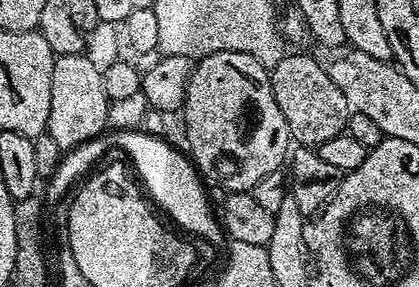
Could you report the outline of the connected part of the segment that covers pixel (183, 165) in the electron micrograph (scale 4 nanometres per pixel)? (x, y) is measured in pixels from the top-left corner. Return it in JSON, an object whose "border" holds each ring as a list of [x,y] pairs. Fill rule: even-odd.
{"border":[[[130,129],[105,132],[88,142],[84,142],[69,151],[60,161],[59,167],[52,178],[46,183],[47,203],[56,202],[63,198],[70,186],[87,175],[96,163],[110,148],[120,148],[131,158],[136,170],[135,173],[145,188],[151,201],[163,210],[177,223],[179,229],[186,229],[214,246],[223,247],[226,235],[215,209],[208,200],[204,190],[205,183],[192,160],[181,150],[178,151],[162,139],[144,133],[144,130]],[[163,209],[163,210],[162,210]],[[182,227],[182,228],[181,228]],[[224,242],[224,243],[223,243]]]}

